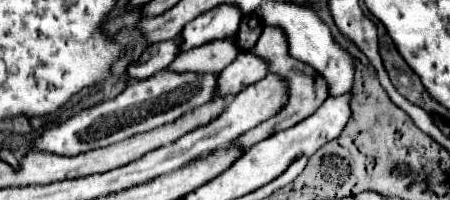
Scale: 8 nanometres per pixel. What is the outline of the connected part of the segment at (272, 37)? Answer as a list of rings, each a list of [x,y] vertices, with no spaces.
[[[266,28],[262,32],[262,36],[258,38],[256,46],[254,46],[254,54],[262,56],[262,60],[266,58],[268,64],[270,64],[270,72],[276,72],[276,76],[282,76],[282,80],[286,80],[286,86],[290,88],[290,100],[286,102],[286,108],[282,108],[282,112],[278,112],[278,116],[272,116],[270,120],[258,124],[250,132],[244,132],[242,136],[238,136],[238,140],[230,142],[230,144],[242,144],[242,148],[250,148],[260,140],[266,140],[266,136],[272,136],[272,134],[276,134],[280,130],[292,128],[294,124],[302,122],[306,116],[316,112],[316,108],[322,106],[322,102],[326,100],[326,84],[324,84],[322,76],[318,76],[310,66],[306,66],[306,64],[302,64],[302,62],[288,56],[286,38],[284,38],[284,34],[280,30]]]

